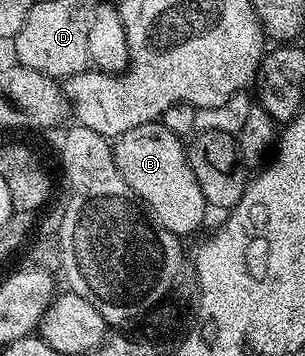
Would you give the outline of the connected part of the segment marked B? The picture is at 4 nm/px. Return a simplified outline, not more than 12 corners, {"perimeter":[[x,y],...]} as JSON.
{"perimeter":[[160,121],[115,140],[118,173],[159,226],[209,214],[186,143]]}

